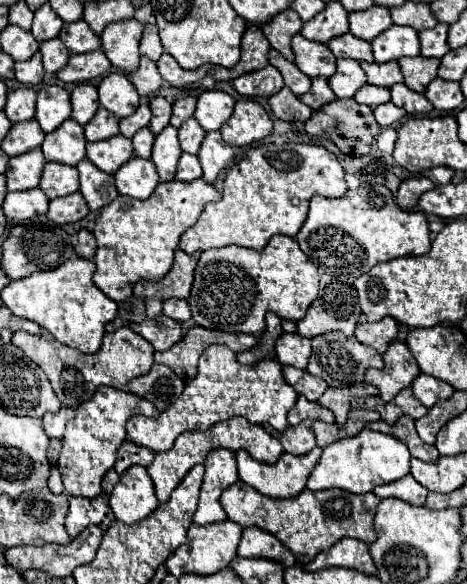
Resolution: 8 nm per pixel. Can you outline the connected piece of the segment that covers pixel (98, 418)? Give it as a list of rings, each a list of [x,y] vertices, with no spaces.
[[[100,387],[90,401],[76,409],[76,417],[66,425],[62,439],[64,447],[58,461],[58,471],[68,495],[94,499],[102,493],[102,477],[108,469],[114,467],[116,451],[126,441],[126,421],[132,415],[146,415],[156,419],[158,411],[150,401],[126,391],[118,391],[114,387]]]

